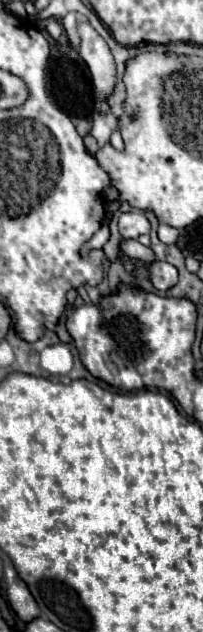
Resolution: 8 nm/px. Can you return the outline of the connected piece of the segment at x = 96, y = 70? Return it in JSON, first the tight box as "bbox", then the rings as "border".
{"bbox":[77,21,115,111],"border":[[[79,21],[77,31],[81,37],[79,55],[89,65],[95,89],[99,91],[99,99],[101,99],[99,111],[107,111],[107,105],[103,103],[103,99],[113,91],[113,85],[115,85],[115,65],[113,65],[111,51],[105,39],[89,23]]]}

